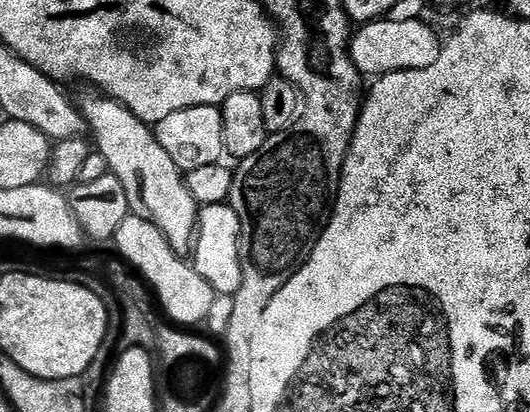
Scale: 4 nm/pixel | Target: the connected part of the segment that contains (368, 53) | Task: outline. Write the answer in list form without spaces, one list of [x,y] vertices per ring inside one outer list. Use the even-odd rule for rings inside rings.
[[[390,17],[364,23],[352,34],[351,60],[364,77],[382,77],[394,71],[425,69],[437,61],[441,39],[435,36],[433,28],[423,19],[393,21]]]

